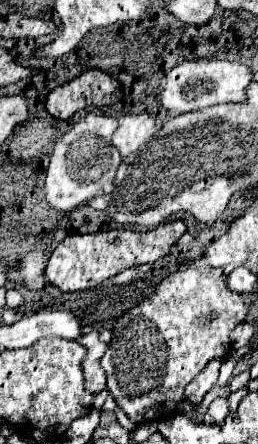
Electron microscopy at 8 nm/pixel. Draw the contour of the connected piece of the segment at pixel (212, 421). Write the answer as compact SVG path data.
M219 397L219 399L215 399L215 401L209 405L203 421L205 421L207 425L219 425L219 423L225 421L227 415L229 415L229 401Z

